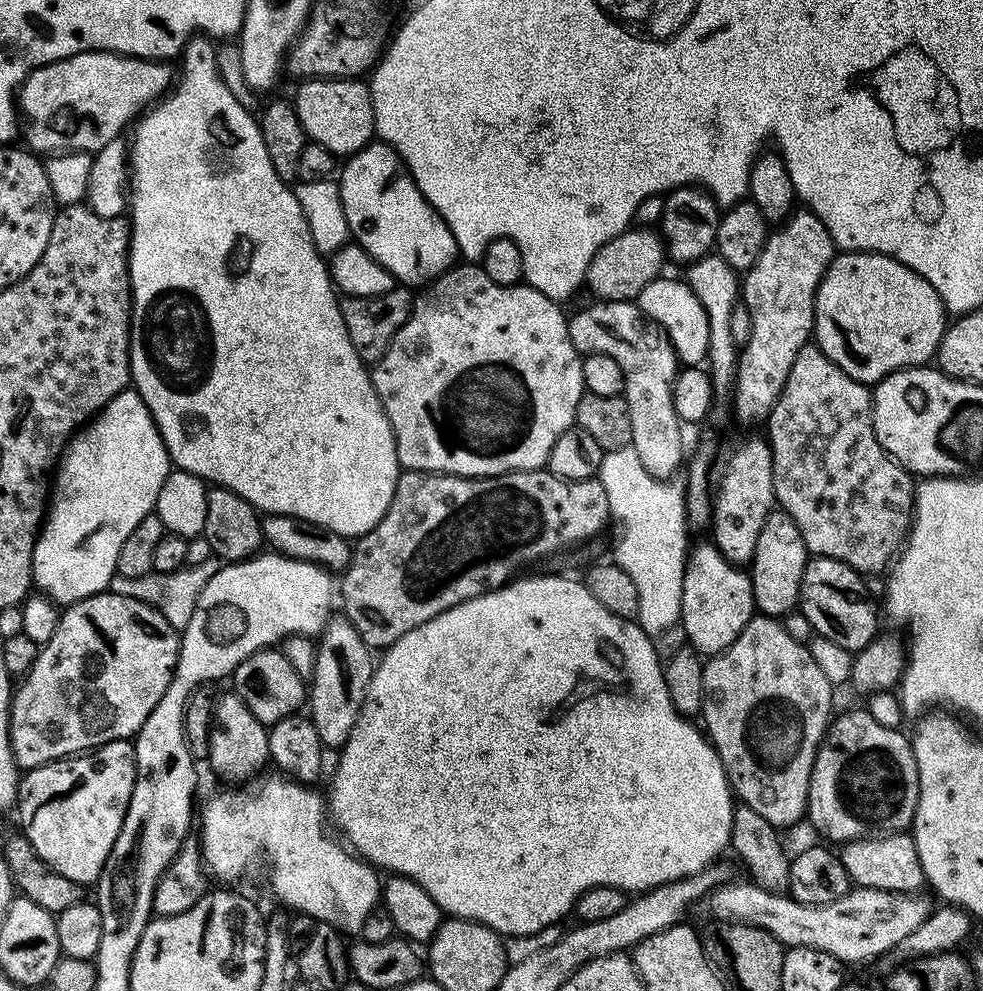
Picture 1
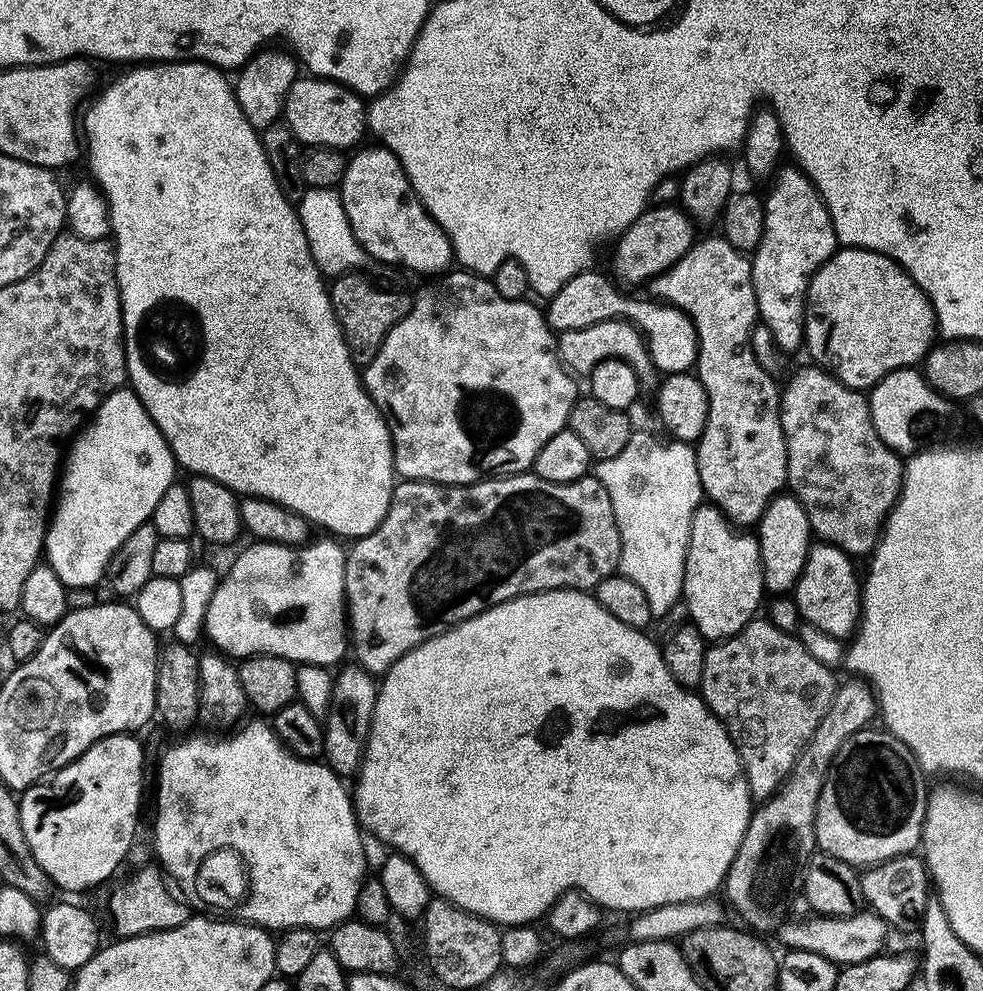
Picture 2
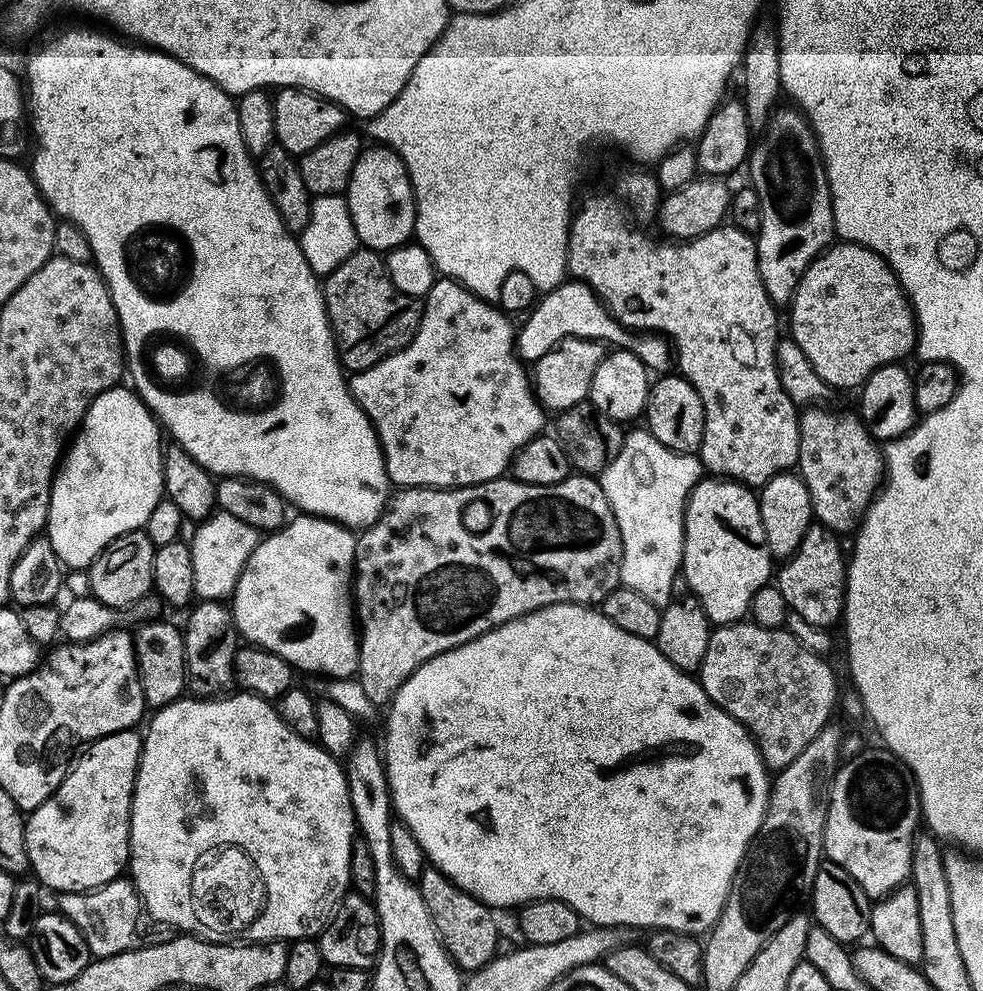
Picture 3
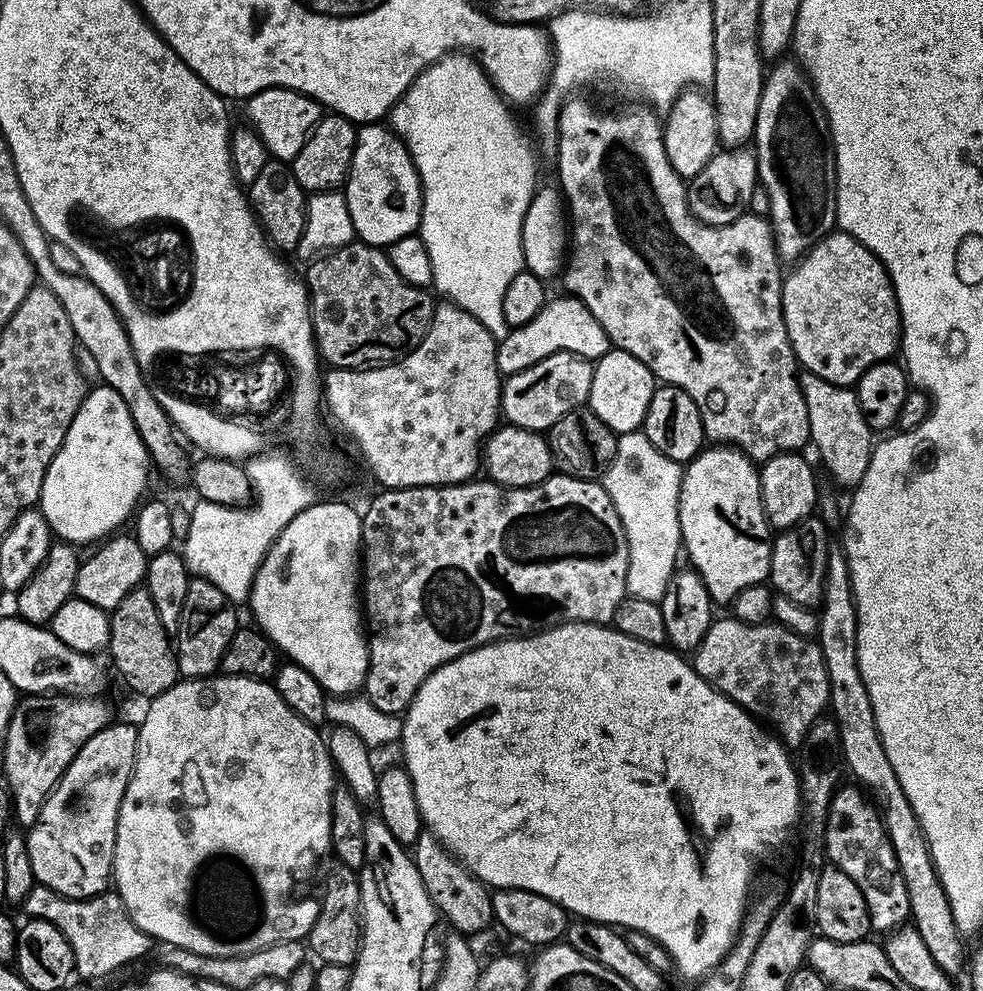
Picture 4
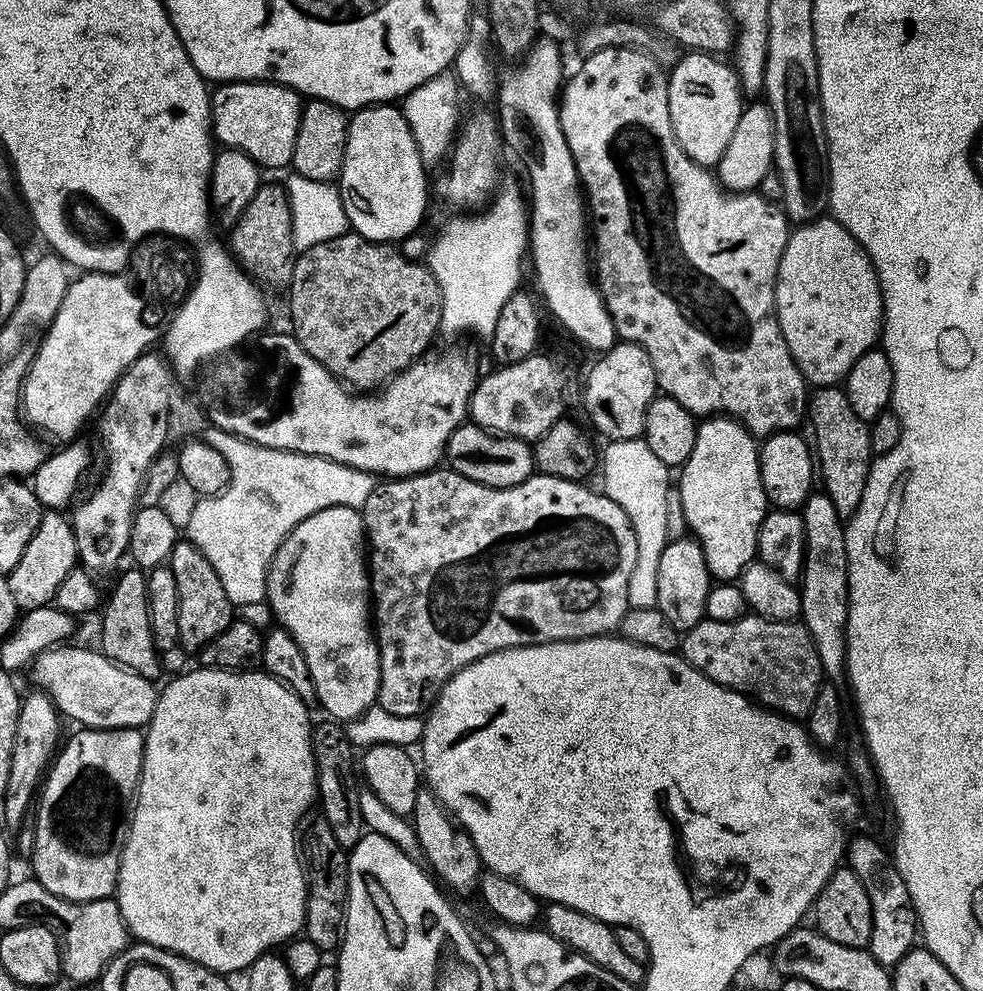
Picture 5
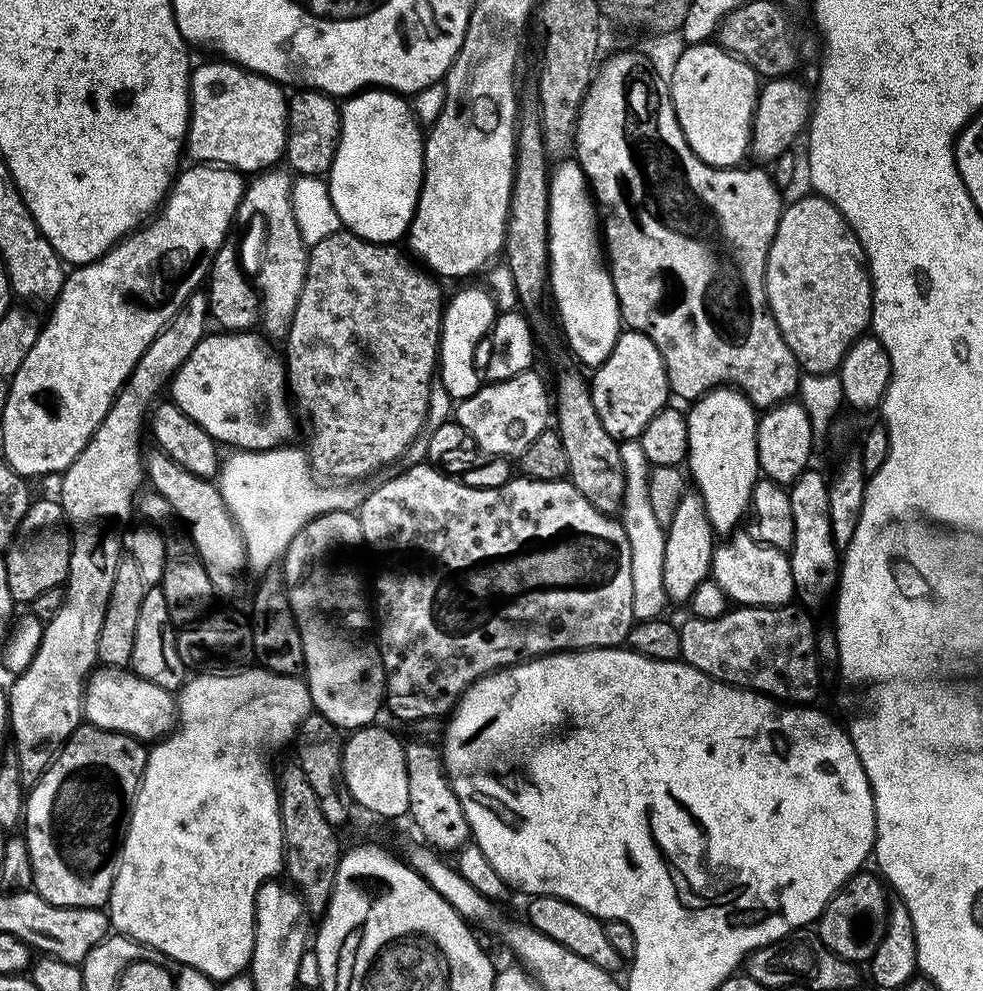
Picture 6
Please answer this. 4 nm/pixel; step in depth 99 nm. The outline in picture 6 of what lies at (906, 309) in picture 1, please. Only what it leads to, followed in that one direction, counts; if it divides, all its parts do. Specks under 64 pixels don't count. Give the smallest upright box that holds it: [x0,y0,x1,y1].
[764,194,872,374]

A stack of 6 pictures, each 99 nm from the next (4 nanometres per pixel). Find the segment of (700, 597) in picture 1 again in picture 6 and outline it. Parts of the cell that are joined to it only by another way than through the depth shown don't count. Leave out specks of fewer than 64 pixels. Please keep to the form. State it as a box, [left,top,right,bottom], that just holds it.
[686,388,761,534]

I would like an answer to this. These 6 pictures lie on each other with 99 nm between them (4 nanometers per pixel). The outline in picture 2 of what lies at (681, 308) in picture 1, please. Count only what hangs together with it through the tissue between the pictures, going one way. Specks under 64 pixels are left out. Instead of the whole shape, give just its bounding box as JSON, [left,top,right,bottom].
[545,269,697,375]

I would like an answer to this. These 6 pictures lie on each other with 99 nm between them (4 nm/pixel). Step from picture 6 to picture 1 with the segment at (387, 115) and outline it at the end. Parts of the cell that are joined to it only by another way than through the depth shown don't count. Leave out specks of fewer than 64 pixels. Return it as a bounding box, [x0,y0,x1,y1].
[338,142,457,285]

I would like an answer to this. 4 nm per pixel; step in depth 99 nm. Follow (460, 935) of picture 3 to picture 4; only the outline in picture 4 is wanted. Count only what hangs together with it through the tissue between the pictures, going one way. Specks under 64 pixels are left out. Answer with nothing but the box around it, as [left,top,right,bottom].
[414,831,493,938]

